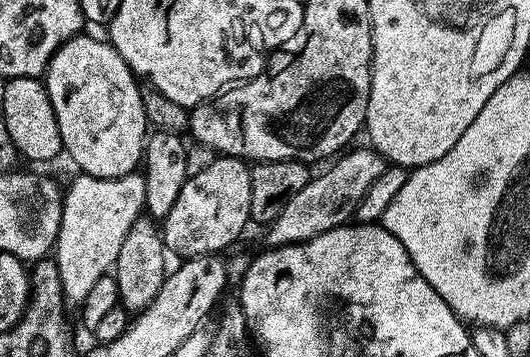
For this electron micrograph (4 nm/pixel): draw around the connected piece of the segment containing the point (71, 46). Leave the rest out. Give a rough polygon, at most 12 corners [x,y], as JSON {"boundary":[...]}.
{"boundary":[[105,39],[56,50],[44,83],[65,155],[96,178],[139,167],[139,77]]}

